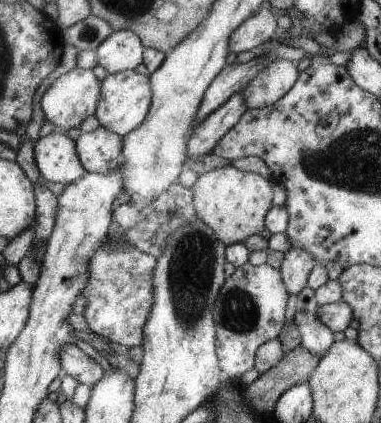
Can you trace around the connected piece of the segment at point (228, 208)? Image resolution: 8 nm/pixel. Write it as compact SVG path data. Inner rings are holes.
M233 165L201 174L192 186L197 217L205 221L227 246L245 242L267 228L267 217L274 205L273 184L274 181L259 173L247 172Z

